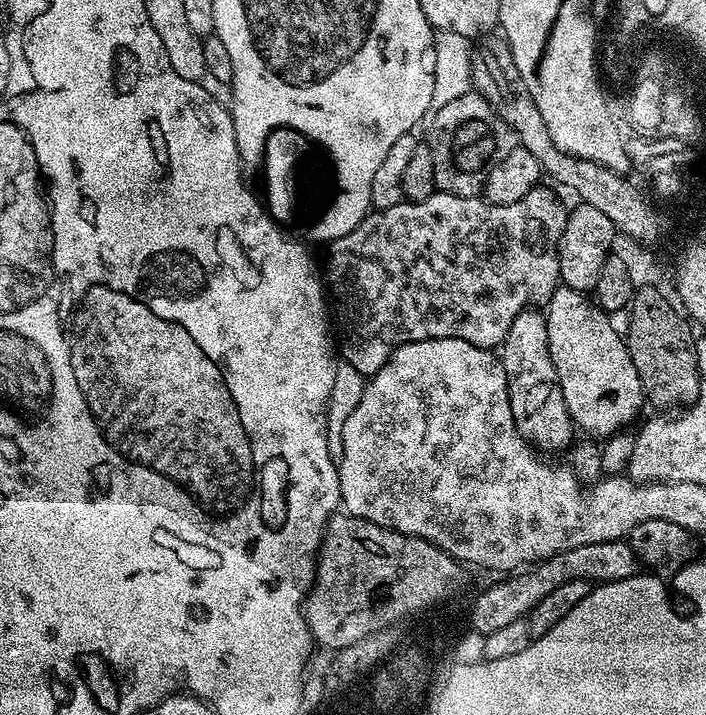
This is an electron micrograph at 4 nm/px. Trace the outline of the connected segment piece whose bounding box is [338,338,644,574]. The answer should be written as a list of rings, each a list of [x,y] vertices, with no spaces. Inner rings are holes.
[[[454,338],[416,341],[397,348],[396,353],[386,362],[386,366],[382,366],[382,370],[378,370],[375,376],[365,383],[362,400],[358,402],[358,406],[354,406],[354,414],[346,418],[346,426],[342,426],[338,453],[340,499],[345,513],[369,520],[383,528],[390,528],[394,532],[422,538],[434,547],[441,548],[457,562],[463,562],[465,565],[477,564],[480,568],[493,568],[494,571],[500,572],[496,574],[515,573],[525,566],[556,556],[559,552],[567,552],[569,548],[623,540],[632,533],[634,526],[644,522],[644,491],[627,475],[601,478],[595,485],[587,488],[576,481],[571,467],[555,468],[544,460],[547,459],[542,458],[541,453],[527,440],[523,440],[514,426],[514,418],[508,405],[504,365],[495,351]]]

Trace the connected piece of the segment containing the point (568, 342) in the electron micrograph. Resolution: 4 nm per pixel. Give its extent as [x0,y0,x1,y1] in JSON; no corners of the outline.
[546,287,646,438]

